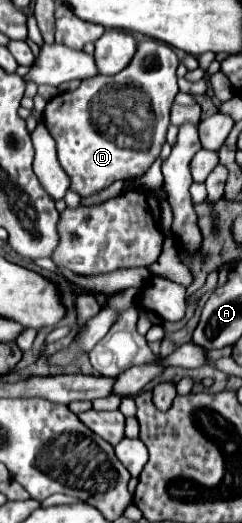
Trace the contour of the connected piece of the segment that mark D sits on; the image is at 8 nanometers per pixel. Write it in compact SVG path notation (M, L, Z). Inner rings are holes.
M145 38L137 42L133 60L119 74L97 74L93 78L83 80L77 90L57 94L53 100L47 102L43 120L57 144L57 158L71 178L71 190L81 196L91 196L93 192L109 186L115 180L139 178L155 162L167 134L169 106L173 104L175 94L179 92L175 76L177 66L179 58L171 46L165 46L165 42L157 42L153 38Z

